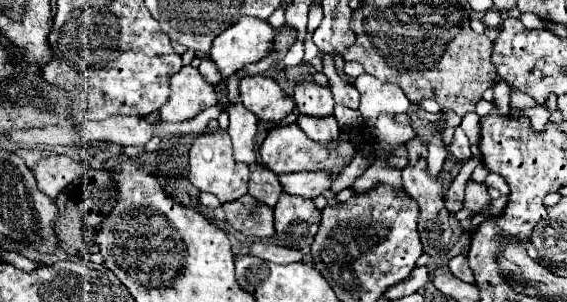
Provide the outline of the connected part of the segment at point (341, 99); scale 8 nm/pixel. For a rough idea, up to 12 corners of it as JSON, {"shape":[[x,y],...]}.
{"shape":[[324,55],[326,77],[330,79],[336,103],[358,109],[360,93],[342,81],[330,55]]}

